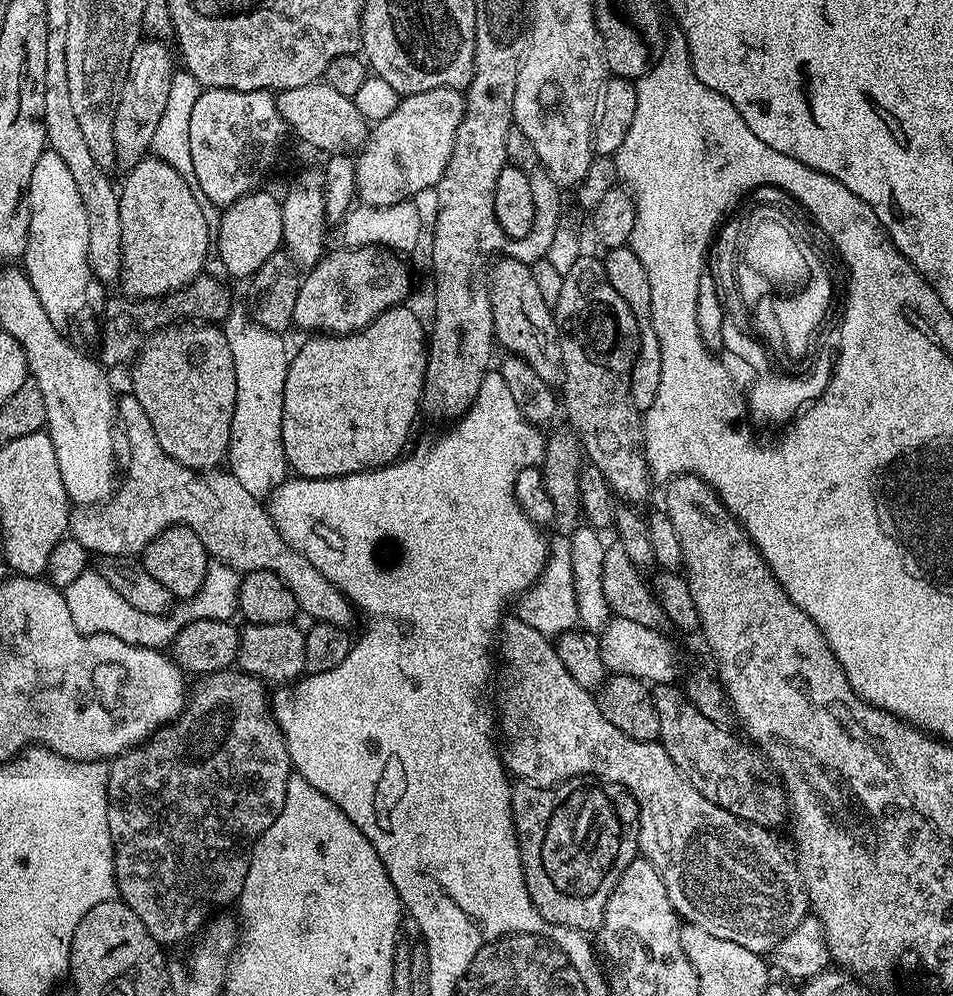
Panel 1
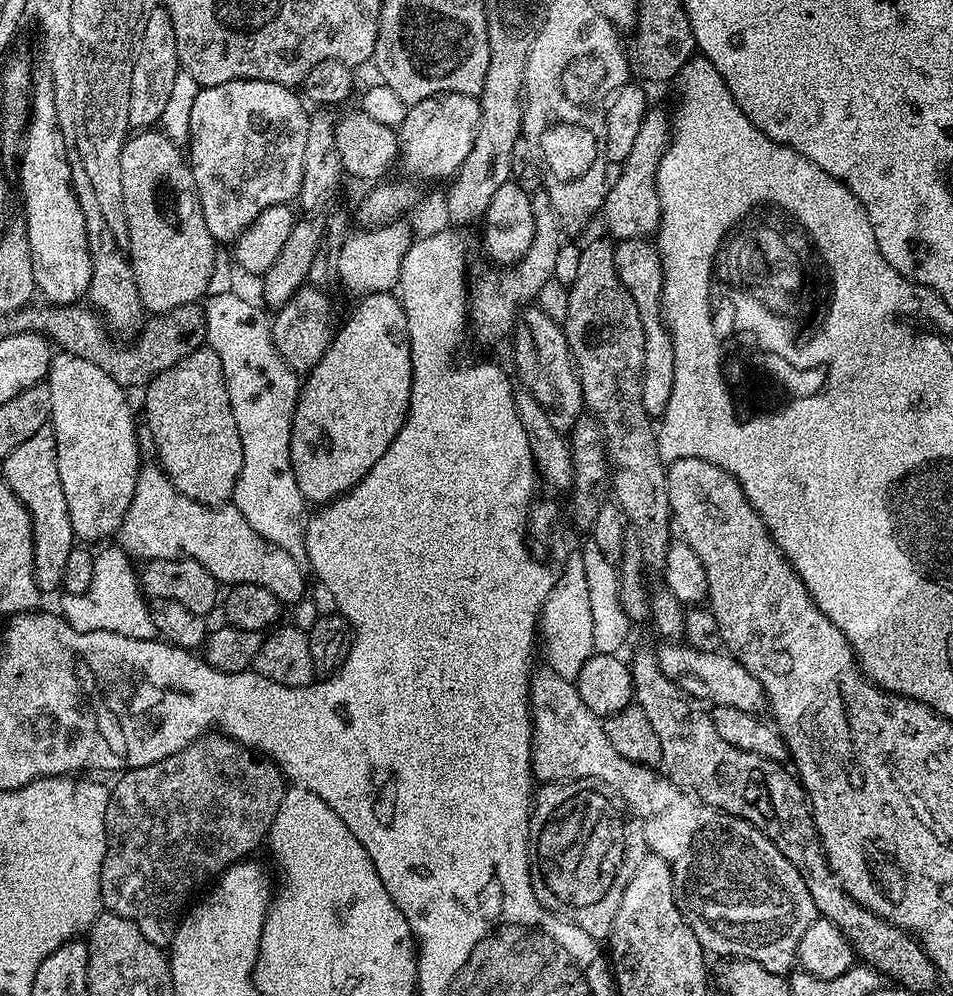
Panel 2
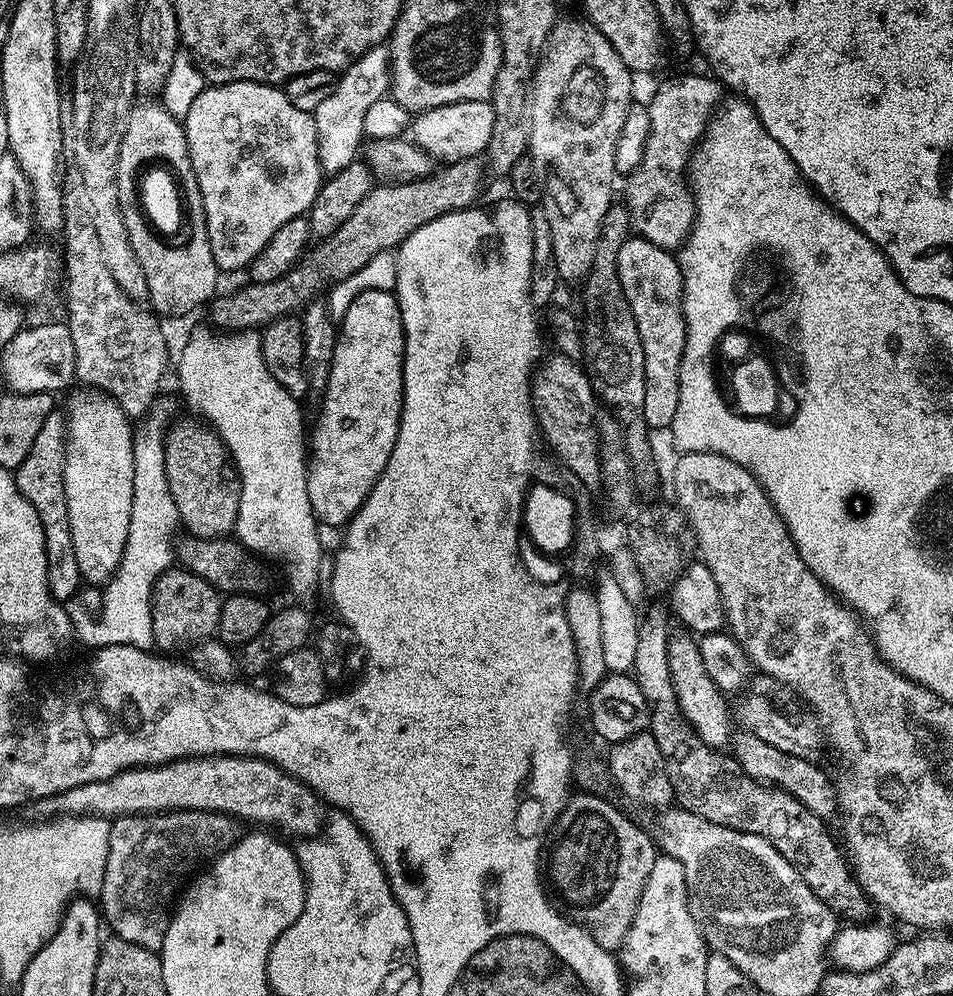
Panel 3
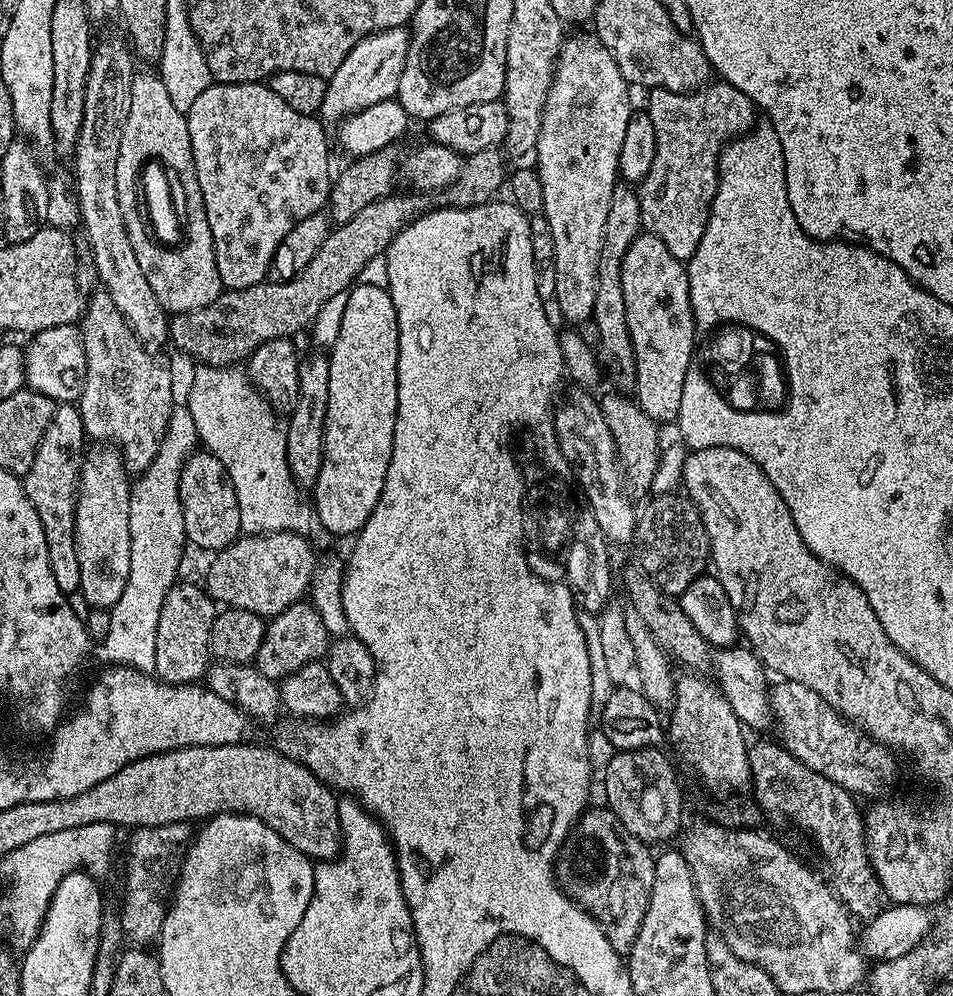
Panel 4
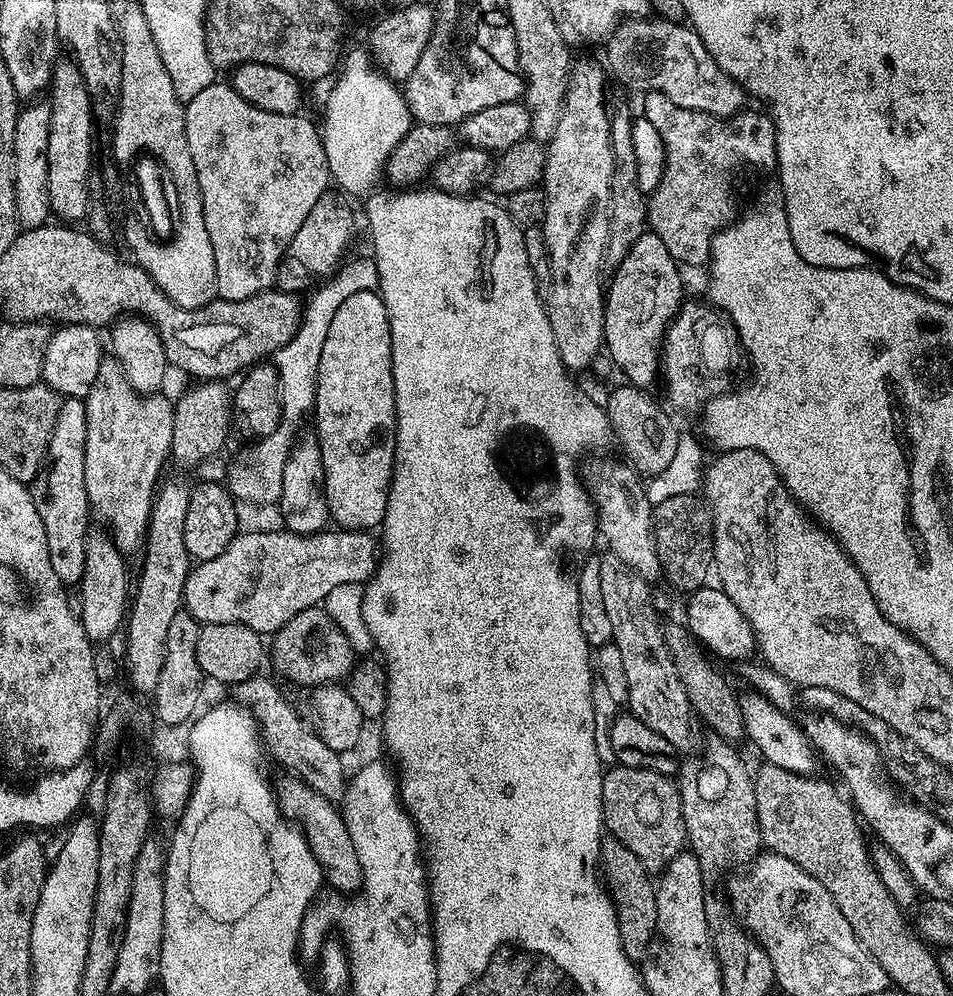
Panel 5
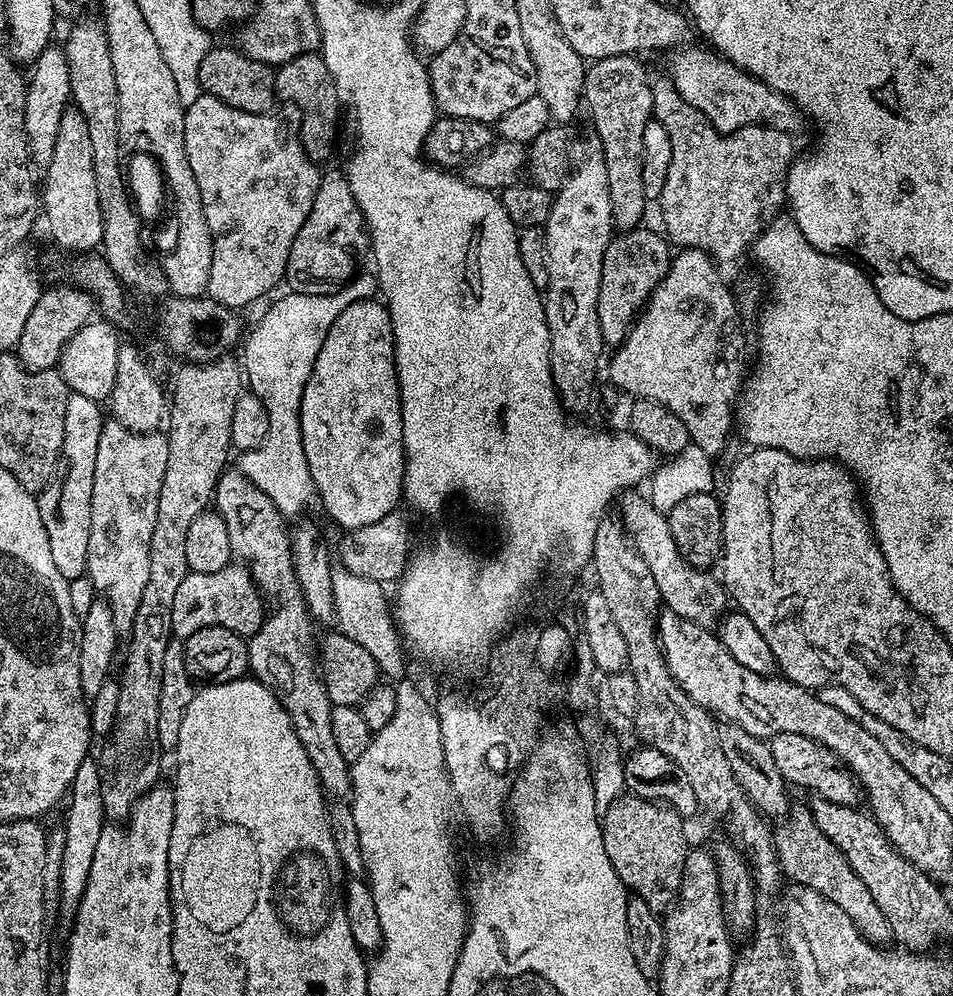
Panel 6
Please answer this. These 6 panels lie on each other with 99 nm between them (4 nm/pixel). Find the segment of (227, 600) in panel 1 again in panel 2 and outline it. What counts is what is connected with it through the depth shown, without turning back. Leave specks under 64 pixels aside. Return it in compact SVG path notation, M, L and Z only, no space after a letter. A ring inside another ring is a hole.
M119 546L104 548L95 553L94 582L90 582L90 590L86 594L77 596L65 595L59 611L70 626L79 632L93 632L94 630L110 630L118 634L126 634L126 638L139 640L155 640L156 621L153 613L148 613L145 597L142 595L142 585L138 579L137 569L132 569L133 561L127 552Z

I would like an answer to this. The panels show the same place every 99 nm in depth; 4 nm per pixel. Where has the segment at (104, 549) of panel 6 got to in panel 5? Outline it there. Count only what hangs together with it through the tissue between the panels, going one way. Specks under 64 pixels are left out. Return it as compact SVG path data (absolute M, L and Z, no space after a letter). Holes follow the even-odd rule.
M106 358L101 362L98 378L94 378L94 386L90 386L88 395L83 397L83 402L86 406L86 494L88 495L88 502L95 519L97 516L105 524L103 527L106 529L107 535L112 537L116 547L120 549L121 553L129 554L128 552L134 551L135 548L137 551L146 538L148 519L152 513L152 502L158 491L158 481L161 479L160 471L163 470L164 463L169 463L170 460L172 439L174 438L174 404L171 399L168 401L164 394L141 394L135 392L130 386L126 374L121 370L120 365L112 358Z

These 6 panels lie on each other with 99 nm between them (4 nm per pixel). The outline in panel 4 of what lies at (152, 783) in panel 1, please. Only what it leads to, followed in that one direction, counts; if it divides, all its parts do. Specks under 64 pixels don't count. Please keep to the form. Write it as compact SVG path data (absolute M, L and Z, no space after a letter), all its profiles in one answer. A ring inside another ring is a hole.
M163 824L162 826L154 826L153 828L137 828L131 833L132 836L128 840L128 849L124 852L124 901L121 902L120 908L118 907L118 915L122 922L122 930L124 931L125 937L129 941L132 940L133 945L136 946L148 946L148 943L159 941L160 931L162 930L162 922L164 921L164 913L169 907L170 901L174 895L174 889L177 887L180 878L180 867L184 864L184 853L186 851L185 845L193 839L194 832L188 824Z

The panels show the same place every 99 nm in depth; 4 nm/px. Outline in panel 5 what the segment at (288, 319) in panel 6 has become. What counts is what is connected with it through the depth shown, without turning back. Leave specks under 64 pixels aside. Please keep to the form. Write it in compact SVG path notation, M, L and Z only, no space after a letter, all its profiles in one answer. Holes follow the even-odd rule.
M372 258L367 259L352 261L349 259L347 262L341 263L336 275L327 282L321 283L311 293L313 296L303 305L300 325L294 338L290 338L290 342L286 342L286 346L282 346L274 353L276 373L280 379L280 405L282 406L280 425L278 430L274 430L274 434L256 442L257 445L251 455L244 454L229 466L226 487L237 501L245 500L248 504L279 505L286 460L291 453L293 444L298 439L296 431L299 430L304 415L307 412L309 415L316 403L318 362L322 362L322 346L326 343L326 333L330 331L330 322L333 320L335 312L338 311L338 306L342 306L342 302L346 302L346 298L359 292L374 292L380 287L376 261Z

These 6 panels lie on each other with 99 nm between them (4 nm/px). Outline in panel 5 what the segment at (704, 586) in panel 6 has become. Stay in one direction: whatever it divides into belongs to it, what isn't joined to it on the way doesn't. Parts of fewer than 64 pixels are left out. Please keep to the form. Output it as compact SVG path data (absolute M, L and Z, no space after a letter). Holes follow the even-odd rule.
M592 458L592 461L590 461L589 464L585 466L585 468L583 465L582 468L583 479L586 481L586 487L591 495L592 503L596 506L596 526L599 535L602 537L602 540L605 540L605 542L608 543L607 551L611 553L611 555L622 558L622 562L626 562L626 566L630 566L630 570L634 570L636 573L638 573L643 580L655 582L657 579L659 581L661 579L662 573L660 571L660 563L658 562L658 554L656 553L656 539L652 533L652 514L654 511L654 506L648 501L648 490L645 481L642 479L640 473L637 472L636 469L627 462L621 462L621 464L619 464L619 462L616 460L600 459L604 458Z

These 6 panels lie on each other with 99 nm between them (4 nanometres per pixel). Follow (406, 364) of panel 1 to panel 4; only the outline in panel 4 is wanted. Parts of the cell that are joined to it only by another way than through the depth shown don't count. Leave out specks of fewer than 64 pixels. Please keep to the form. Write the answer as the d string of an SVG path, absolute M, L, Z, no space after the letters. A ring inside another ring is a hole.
M357 283L347 293L344 300L342 318L340 319L340 329L336 335L335 342L330 345L328 362L330 368L329 410L326 412L324 461L321 464L321 470L318 472L314 485L314 492L316 492L314 516L318 524L321 524L330 535L350 535L349 537L351 537L353 534L359 533L361 526L370 518L374 506L378 506L378 498L382 494L386 470L390 470L390 458L394 450L394 422L396 421L396 411L398 410L398 314L394 310L394 302L387 288Z

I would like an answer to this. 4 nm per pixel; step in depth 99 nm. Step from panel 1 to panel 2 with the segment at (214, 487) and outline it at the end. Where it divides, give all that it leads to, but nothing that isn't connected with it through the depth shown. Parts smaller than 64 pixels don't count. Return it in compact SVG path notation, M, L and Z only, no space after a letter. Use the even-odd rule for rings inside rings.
M159 466L141 467L140 476L134 486L134 498L120 523L118 544L128 553L129 557L135 558L137 561L140 559L140 562L179 560L181 558L196 560L217 582L224 586L234 584L266 586L266 590L270 590L270 594L278 597L281 605L284 606L288 606L288 604L295 606L306 596L306 592L304 592L305 569L297 557L291 556L286 549L271 544L266 538L259 536L254 530L254 526L250 526L250 522L236 508L235 503L209 506L186 498L186 494L179 492L168 481L168 476Z

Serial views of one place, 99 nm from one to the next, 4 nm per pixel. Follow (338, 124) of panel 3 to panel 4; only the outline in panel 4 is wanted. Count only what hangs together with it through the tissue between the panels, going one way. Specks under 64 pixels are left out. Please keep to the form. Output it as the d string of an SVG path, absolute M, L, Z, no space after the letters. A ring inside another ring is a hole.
M407 27L382 30L362 38L362 42L358 42L358 46L354 46L354 50L350 50L350 54L346 54L346 62L342 62L342 66L338 66L338 70L334 70L334 74L327 77L328 89L326 98L322 98L322 106L318 113L319 119L325 125L331 126L332 123L335 125L337 122L347 120L355 112L366 110L383 100L393 99L398 90L398 82L402 82L402 70L406 70L409 39L410 32Z

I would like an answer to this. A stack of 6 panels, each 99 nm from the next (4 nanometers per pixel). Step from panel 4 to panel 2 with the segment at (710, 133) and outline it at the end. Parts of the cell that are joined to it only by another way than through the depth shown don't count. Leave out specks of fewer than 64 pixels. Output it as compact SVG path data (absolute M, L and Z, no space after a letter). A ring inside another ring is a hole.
M656 106L649 107L642 118L642 130L634 138L634 150L619 165L616 181L607 185L604 193L602 217L608 227L607 235L613 241L648 238L660 227L660 199L656 189L656 167L662 154L668 149L670 139L670 116Z

